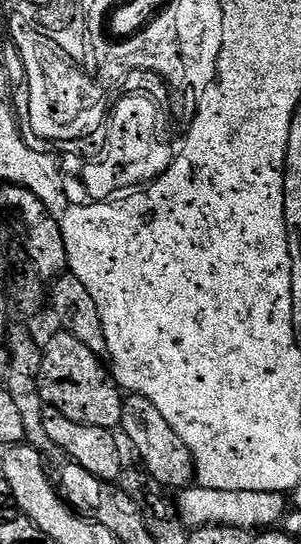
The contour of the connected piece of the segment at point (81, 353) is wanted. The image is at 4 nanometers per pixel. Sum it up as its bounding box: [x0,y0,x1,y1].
[37,333,125,431]

